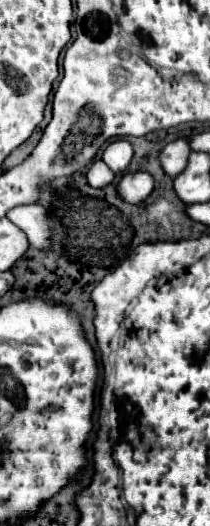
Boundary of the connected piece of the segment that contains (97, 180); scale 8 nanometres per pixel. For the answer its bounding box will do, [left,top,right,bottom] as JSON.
[88,159,114,189]

